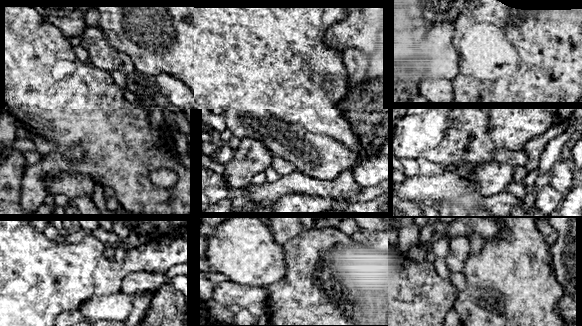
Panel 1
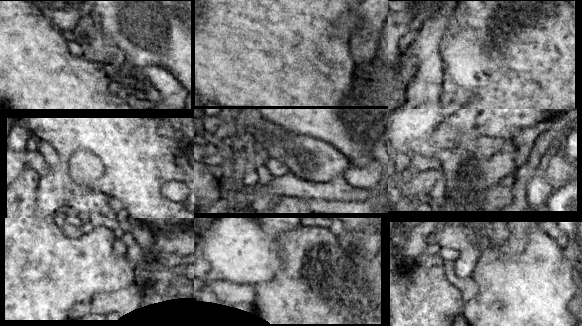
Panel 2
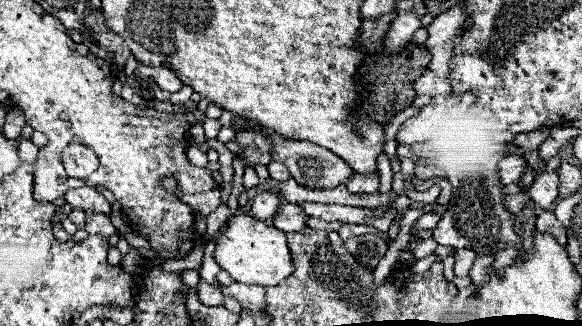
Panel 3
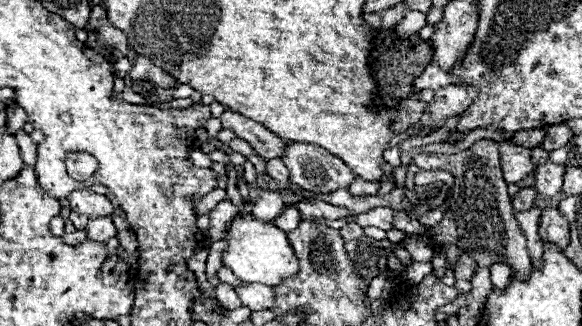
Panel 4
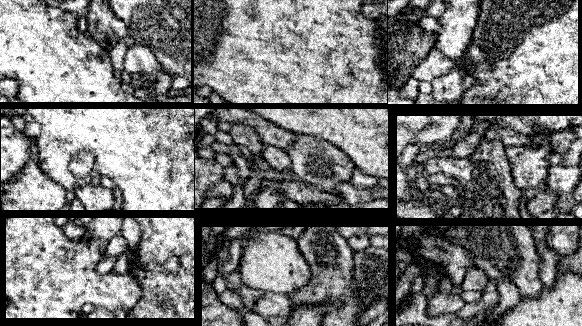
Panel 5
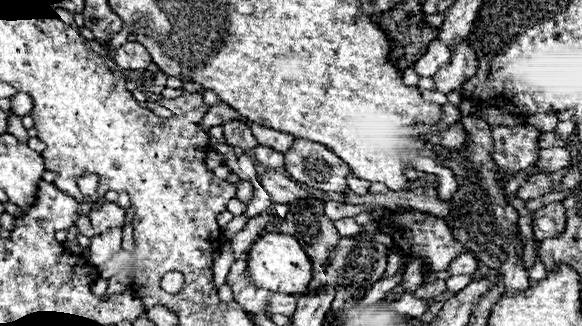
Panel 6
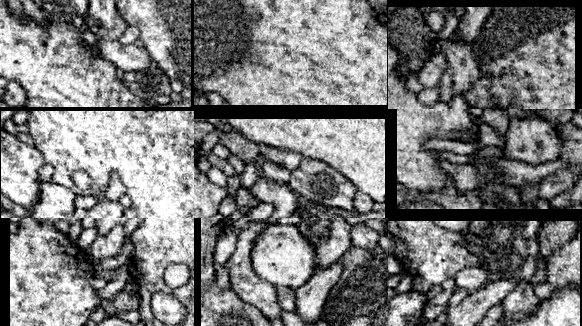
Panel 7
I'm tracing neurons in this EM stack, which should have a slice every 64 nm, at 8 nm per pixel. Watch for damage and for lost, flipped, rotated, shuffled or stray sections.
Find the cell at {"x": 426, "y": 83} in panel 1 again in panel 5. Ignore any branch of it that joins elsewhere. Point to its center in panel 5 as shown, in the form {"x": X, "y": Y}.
{"x": 435, "y": 64}

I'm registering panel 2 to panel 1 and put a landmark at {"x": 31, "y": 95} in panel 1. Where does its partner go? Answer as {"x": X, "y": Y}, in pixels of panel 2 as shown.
{"x": 22, "y": 89}

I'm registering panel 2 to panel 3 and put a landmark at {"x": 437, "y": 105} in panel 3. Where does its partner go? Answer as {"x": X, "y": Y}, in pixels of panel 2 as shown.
{"x": 429, "y": 105}

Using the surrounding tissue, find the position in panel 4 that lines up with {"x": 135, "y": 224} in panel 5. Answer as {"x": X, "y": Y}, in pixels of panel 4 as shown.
{"x": 129, "y": 232}

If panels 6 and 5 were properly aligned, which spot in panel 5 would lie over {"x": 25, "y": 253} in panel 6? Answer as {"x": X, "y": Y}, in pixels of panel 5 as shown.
{"x": 24, "y": 238}

